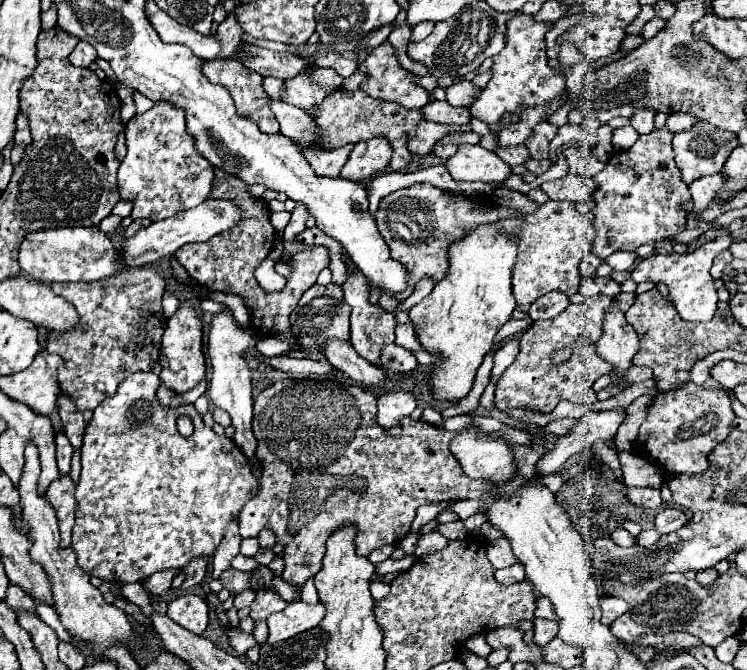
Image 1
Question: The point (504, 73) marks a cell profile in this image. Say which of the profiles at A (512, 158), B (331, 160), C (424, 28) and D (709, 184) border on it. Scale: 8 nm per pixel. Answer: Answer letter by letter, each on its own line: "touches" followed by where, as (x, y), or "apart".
A: touches (511, 146)
B: apart
C: apart
D: apart

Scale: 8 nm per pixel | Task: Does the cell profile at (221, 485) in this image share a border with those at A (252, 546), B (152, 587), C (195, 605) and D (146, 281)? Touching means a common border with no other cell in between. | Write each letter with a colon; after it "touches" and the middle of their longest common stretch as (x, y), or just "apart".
A: apart
B: touches (160, 570)
C: apart
D: touches (119, 384)

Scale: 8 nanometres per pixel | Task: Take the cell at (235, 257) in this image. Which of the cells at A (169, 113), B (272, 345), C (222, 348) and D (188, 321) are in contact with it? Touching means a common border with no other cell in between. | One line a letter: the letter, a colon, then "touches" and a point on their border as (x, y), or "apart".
A: touches (212, 184)
B: touches (266, 336)
C: touches (253, 334)
D: apart

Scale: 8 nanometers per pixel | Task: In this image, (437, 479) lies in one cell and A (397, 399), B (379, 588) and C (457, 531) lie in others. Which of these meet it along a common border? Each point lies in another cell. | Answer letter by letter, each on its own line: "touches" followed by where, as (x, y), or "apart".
A: touches (376, 415)
B: apart
C: apart

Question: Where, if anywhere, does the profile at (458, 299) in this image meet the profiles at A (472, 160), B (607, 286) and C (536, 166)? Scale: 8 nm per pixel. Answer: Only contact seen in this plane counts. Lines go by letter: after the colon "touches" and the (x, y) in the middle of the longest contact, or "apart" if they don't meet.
A: apart
B: apart
C: apart

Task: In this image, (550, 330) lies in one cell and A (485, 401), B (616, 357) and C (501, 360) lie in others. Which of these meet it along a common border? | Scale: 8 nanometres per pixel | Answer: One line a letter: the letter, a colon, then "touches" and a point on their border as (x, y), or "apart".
A: touches (494, 394)
B: touches (599, 337)
C: touches (512, 362)

